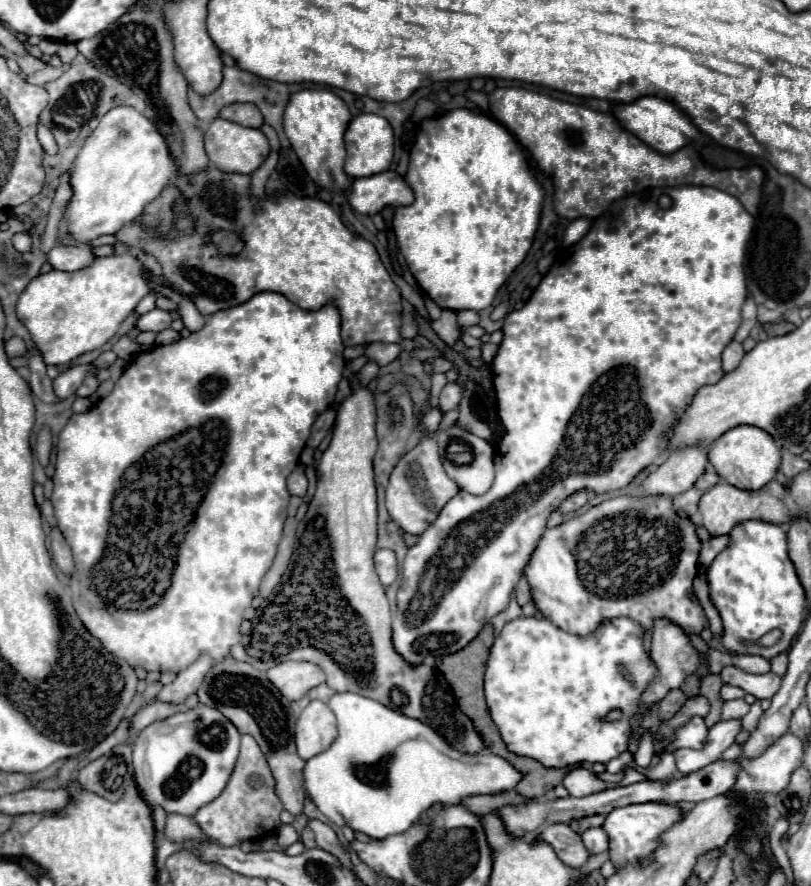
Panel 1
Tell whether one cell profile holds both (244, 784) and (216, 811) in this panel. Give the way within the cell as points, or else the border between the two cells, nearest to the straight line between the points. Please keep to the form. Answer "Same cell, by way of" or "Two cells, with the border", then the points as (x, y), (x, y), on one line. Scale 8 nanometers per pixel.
Same cell, by way of (228, 798)

